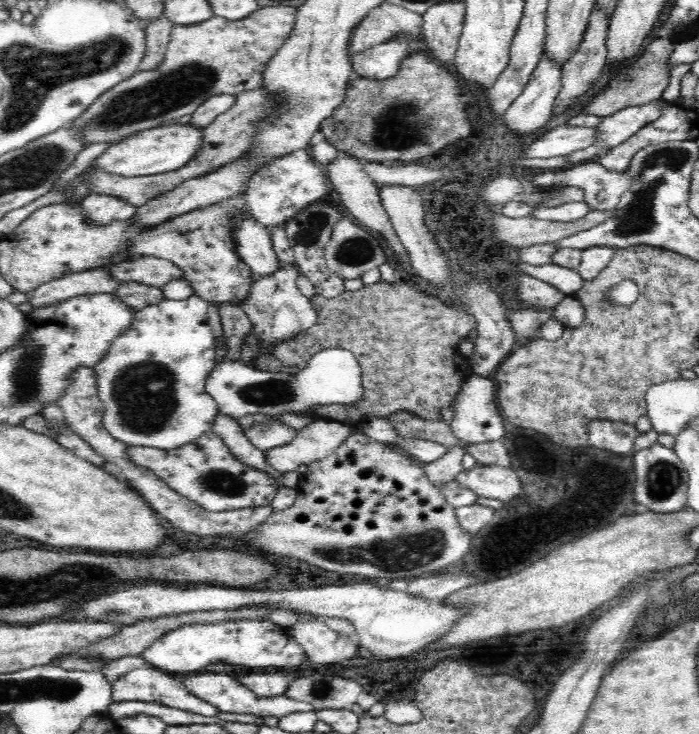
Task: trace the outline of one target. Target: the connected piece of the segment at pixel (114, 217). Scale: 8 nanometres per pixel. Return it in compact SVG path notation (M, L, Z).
M91 193L82 200L82 213L90 225L105 226L113 221L130 220L136 214L136 207L113 195Z

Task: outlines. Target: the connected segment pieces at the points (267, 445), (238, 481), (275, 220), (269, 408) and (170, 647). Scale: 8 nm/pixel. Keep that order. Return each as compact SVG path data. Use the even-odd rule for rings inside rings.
M273 420L247 428L245 435L256 448L266 451L292 442L297 430L288 424Z
M211 430L177 449L133 446L126 453L134 464L152 470L178 494L212 512L268 506L280 486L270 475L235 460L221 438Z
M307 149L282 154L259 168L248 180L245 201L250 215L266 230L284 226L298 212L318 202L326 194L326 178Z
M327 348L317 352L298 374L268 372L225 358L214 364L206 378L205 389L217 402L219 412L235 419L246 414L278 416L286 412L311 412L316 406L356 404L364 400L362 369L350 350Z
M266 618L248 619L239 621L222 621L217 623L200 623L199 625L184 625L156 639L141 657L147 666L152 666L160 671L171 673L203 672L208 664L236 664L248 668L264 668L264 666L310 666L309 656L302 647L288 634L287 627L278 626Z

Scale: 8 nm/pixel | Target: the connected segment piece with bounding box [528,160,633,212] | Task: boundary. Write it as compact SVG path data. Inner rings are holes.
M590 160L584 164L566 167L566 170L543 172L533 176L528 184L563 183L577 186L584 191L584 200L592 212L616 209L624 192L631 185L629 171L610 172L599 161Z

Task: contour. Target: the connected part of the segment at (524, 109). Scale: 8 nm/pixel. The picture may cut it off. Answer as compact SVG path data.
M547 52L542 54L542 58L538 60L538 66L530 78L530 82L526 82L526 88L522 90L522 94L518 95L518 98L510 104L510 108L506 110L503 120L505 126L509 128L514 134L518 136L532 136L532 134L538 134L542 132L550 118L553 117L553 106L560 92L561 73L562 68L559 68L553 58L547 56Z

